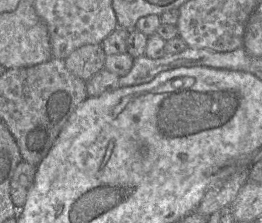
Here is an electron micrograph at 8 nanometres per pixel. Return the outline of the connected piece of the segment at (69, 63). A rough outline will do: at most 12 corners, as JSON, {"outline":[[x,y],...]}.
{"outline":[[87,44],[63,61],[86,82],[104,68],[101,45]]}

